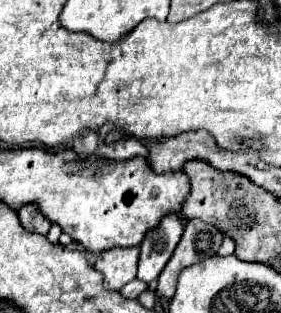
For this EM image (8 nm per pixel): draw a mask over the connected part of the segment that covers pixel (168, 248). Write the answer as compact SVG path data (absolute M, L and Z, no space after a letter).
M167 215L165 221L161 221L157 225L157 229L153 229L145 235L145 241L139 245L141 259L139 259L137 279L147 281L147 285L149 285L151 281L155 281L159 277L159 273L171 259L179 239L181 239L181 233L183 233L183 221L177 219L175 215Z

